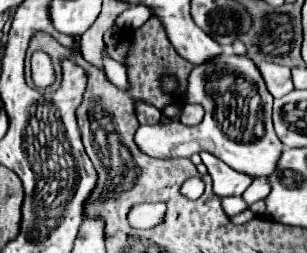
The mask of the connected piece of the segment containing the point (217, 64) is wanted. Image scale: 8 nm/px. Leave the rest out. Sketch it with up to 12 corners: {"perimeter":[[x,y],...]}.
{"perimeter":[[251,58],[193,68],[203,122],[139,126],[153,158],[205,150],[265,180],[283,144]]}

